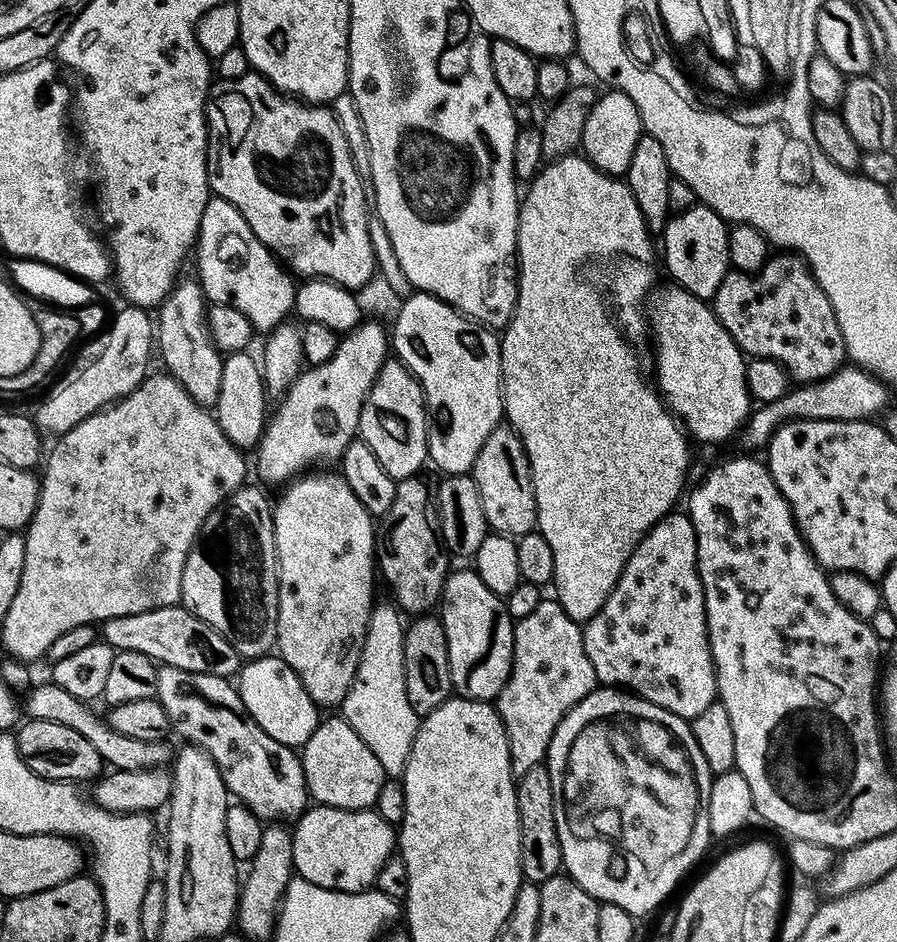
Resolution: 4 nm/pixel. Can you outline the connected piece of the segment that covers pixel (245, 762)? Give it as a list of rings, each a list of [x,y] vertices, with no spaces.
[[[166,664],[157,667],[156,677],[155,698],[168,715],[171,731],[177,732],[181,741],[196,744],[214,758],[229,793],[239,803],[265,822],[292,822],[304,815],[310,797],[297,749],[270,738],[258,722],[248,717],[231,679]]]

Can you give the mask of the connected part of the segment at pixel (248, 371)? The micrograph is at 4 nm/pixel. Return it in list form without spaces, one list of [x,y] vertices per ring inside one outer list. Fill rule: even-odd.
[[[248,350],[230,352],[223,357],[222,382],[214,407],[214,415],[222,434],[226,434],[232,445],[241,450],[252,450],[259,445],[270,415],[270,396],[266,391],[264,373],[257,357],[255,360],[250,353]]]

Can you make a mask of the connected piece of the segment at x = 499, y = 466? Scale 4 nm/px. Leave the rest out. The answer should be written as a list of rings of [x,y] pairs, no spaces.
[[[511,426],[495,428],[490,438],[482,442],[482,450],[478,450],[478,458],[472,464],[470,475],[478,486],[485,525],[493,533],[519,538],[527,532],[537,531],[536,499],[530,462],[515,428]]]

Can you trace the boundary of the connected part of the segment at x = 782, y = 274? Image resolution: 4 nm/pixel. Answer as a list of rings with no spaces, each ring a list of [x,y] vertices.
[[[795,254],[769,255],[758,274],[729,271],[722,286],[718,286],[712,297],[710,307],[745,357],[761,356],[776,361],[797,385],[825,380],[845,363],[844,339],[838,318],[834,314],[834,306],[830,306],[830,298],[813,278],[812,269]]]

